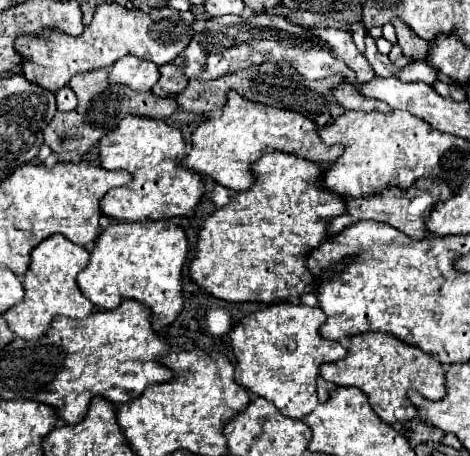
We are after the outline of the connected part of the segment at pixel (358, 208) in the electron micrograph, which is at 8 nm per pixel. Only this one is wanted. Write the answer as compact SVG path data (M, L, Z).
M422 177L422 179L416 179L408 189L400 189L394 185L394 187L380 191L380 193L374 193L370 197L360 197L360 199L350 197L350 199L344 199L346 213L328 223L328 235L332 237L332 235L340 233L342 229L346 229L358 221L378 221L378 223L386 223L386 225L402 231L410 239L424 239L424 237L428 237L428 231L424 231L424 219L428 217L432 203L446 201L452 195L454 193L446 183L432 181L430 177Z

